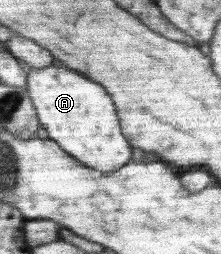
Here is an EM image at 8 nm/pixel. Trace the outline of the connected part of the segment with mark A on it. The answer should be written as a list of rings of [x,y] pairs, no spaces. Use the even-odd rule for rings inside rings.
[[[52,64],[46,68],[31,67],[26,87],[38,111],[39,124],[46,130],[48,138],[68,150],[68,154],[72,152],[74,158],[100,172],[118,170],[130,160],[132,147],[120,132],[112,98],[100,84],[74,70],[56,68]]]

